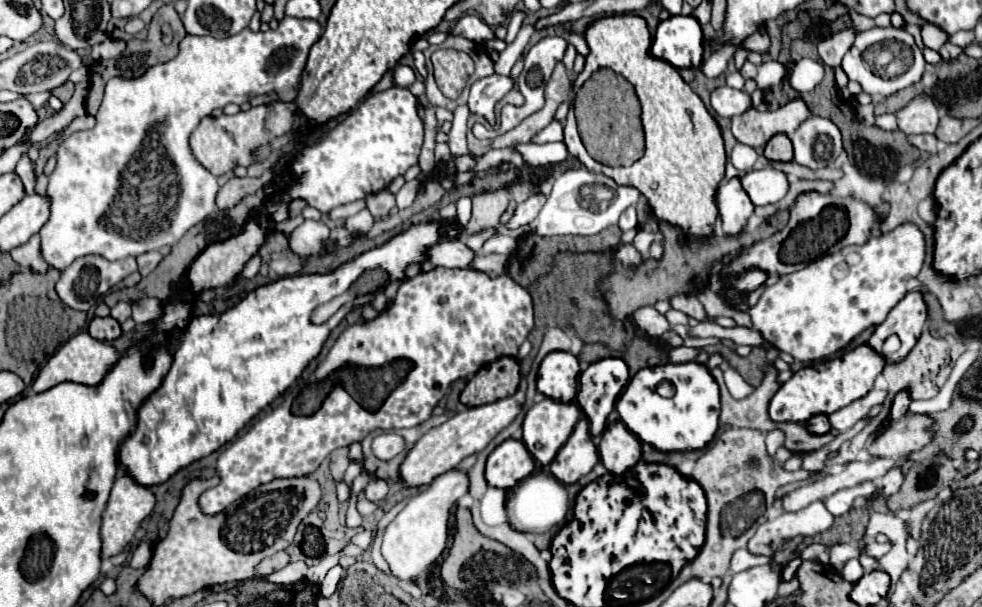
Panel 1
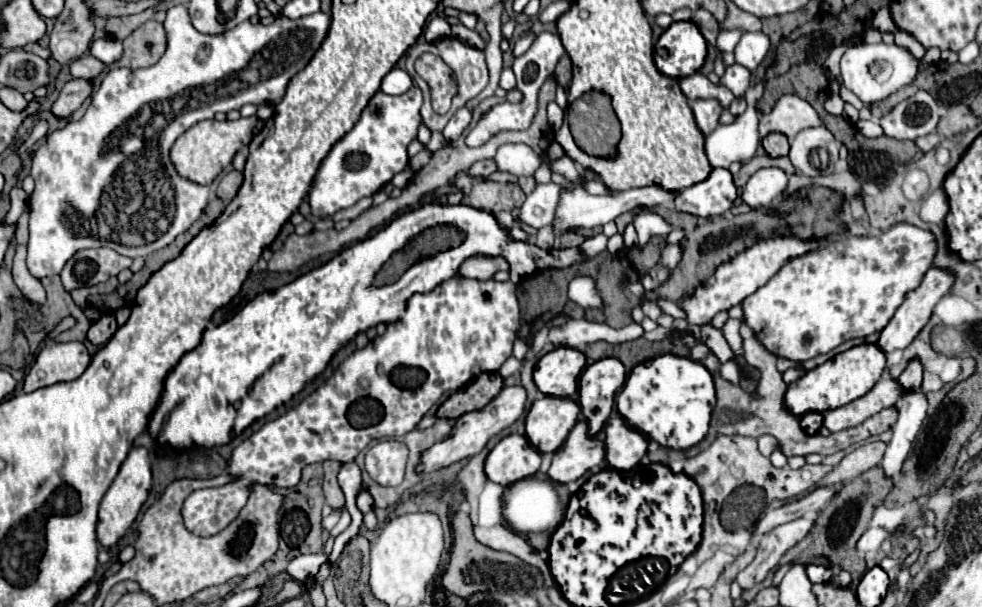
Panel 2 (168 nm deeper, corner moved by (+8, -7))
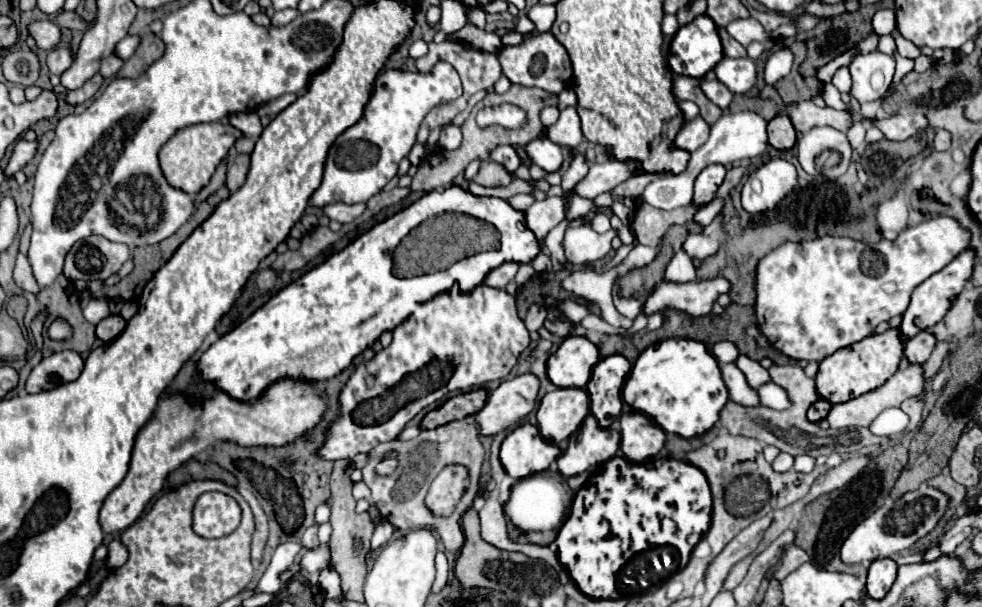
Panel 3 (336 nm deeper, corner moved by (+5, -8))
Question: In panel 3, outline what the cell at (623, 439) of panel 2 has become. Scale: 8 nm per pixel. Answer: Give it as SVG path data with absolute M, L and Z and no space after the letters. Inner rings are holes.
M621 414L621 452L629 462L641 464L659 454L665 444L665 432L645 414Z

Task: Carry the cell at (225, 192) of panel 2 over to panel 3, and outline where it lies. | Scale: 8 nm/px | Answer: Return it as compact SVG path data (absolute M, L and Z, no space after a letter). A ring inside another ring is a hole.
M239 154L227 170L227 188L229 188L229 192L237 192L243 186L245 178L247 178L247 172L249 172L249 156Z

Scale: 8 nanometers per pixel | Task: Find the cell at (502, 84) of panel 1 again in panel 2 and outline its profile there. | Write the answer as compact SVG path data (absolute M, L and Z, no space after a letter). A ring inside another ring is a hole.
M466 107L458 109L458 111L454 113L454 117L448 121L448 125L442 129L444 139L446 139L446 141L456 141L456 139L464 133L464 129L468 127L470 117L472 117L470 109L466 109Z

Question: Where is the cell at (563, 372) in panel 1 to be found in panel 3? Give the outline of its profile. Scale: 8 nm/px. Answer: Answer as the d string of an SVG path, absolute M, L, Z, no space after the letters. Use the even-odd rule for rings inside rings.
M567 336L547 360L547 378L557 388L583 388L599 360L599 350L585 336Z

